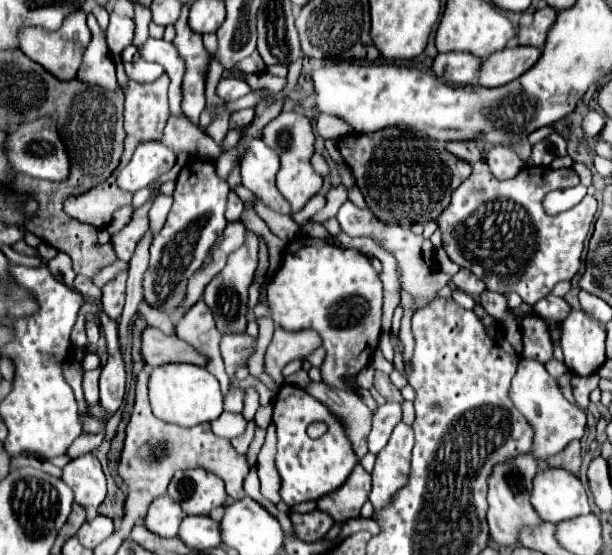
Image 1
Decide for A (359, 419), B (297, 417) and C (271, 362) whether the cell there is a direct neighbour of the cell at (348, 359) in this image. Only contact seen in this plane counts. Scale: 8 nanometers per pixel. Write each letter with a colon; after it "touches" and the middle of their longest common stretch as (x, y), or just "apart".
A: touches (336, 387)
B: apart
C: touches (301, 330)

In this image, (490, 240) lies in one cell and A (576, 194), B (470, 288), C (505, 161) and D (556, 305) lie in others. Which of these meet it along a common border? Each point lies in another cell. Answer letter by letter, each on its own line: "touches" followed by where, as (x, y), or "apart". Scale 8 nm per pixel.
A: touches (563, 210)
B: touches (474, 276)
C: touches (497, 178)
D: touches (540, 298)

